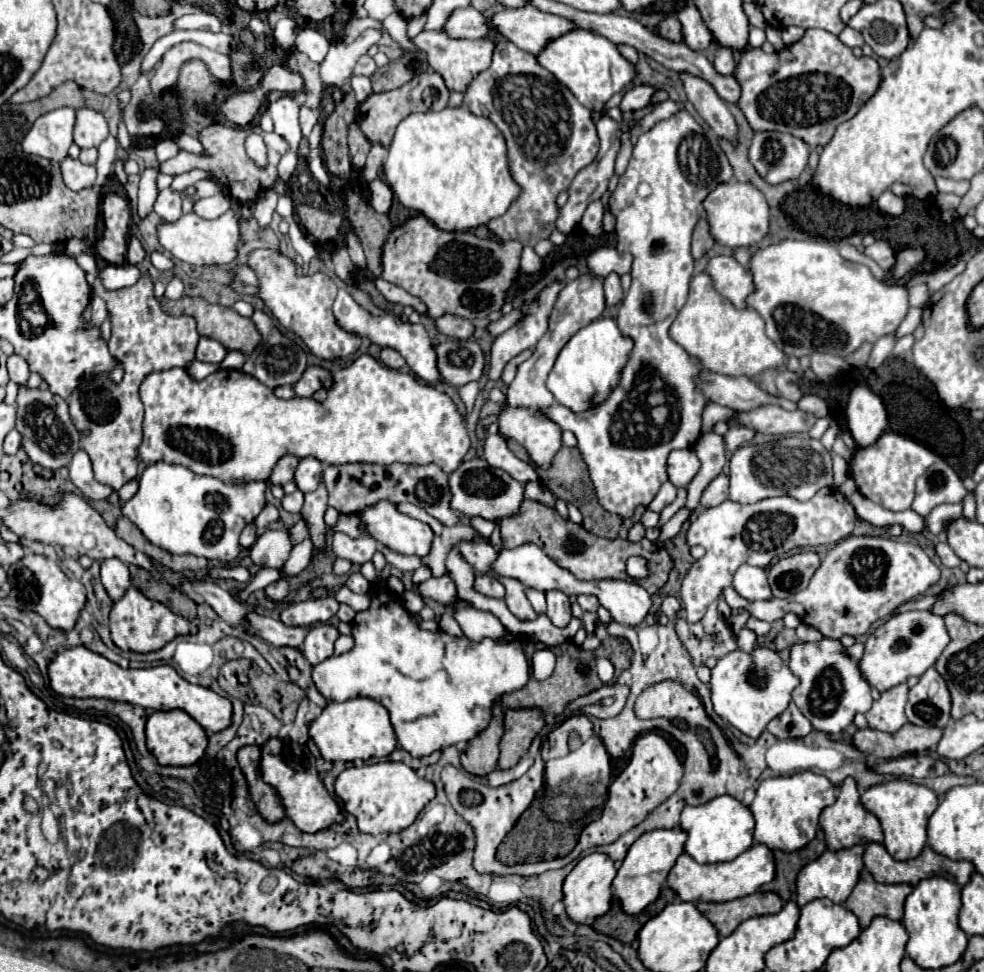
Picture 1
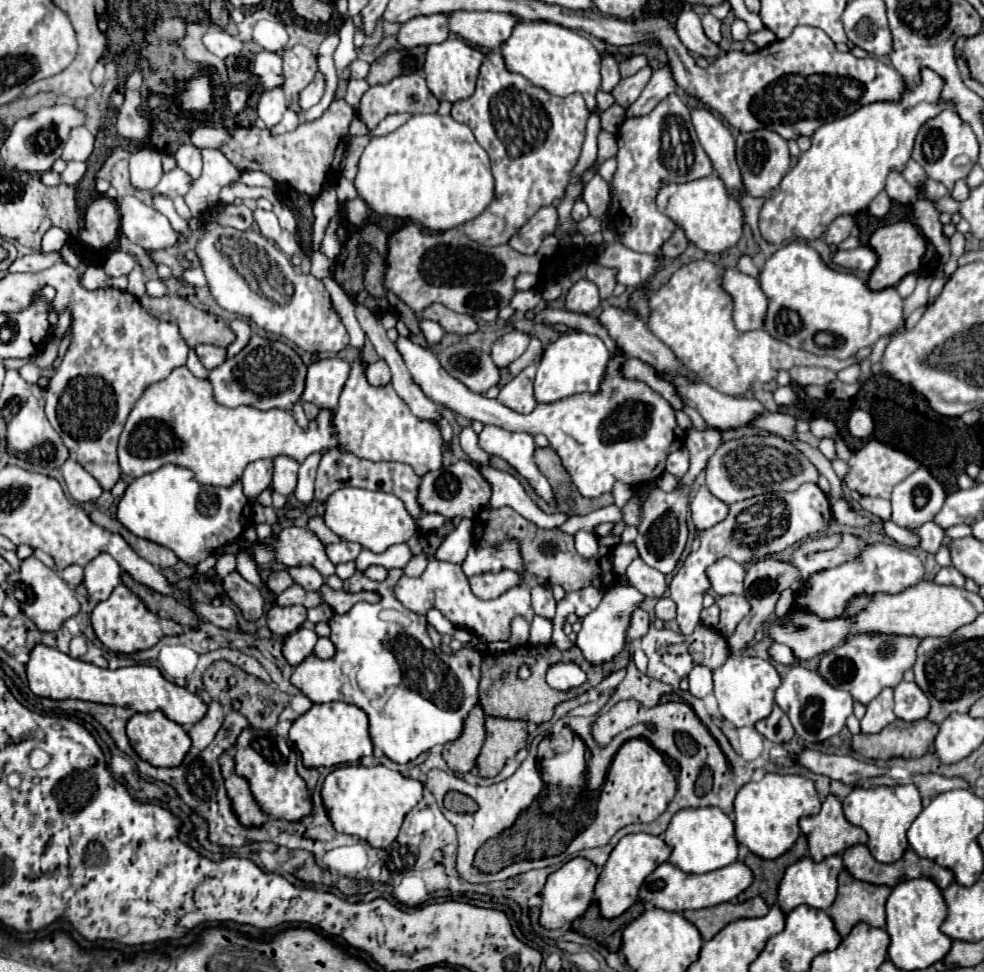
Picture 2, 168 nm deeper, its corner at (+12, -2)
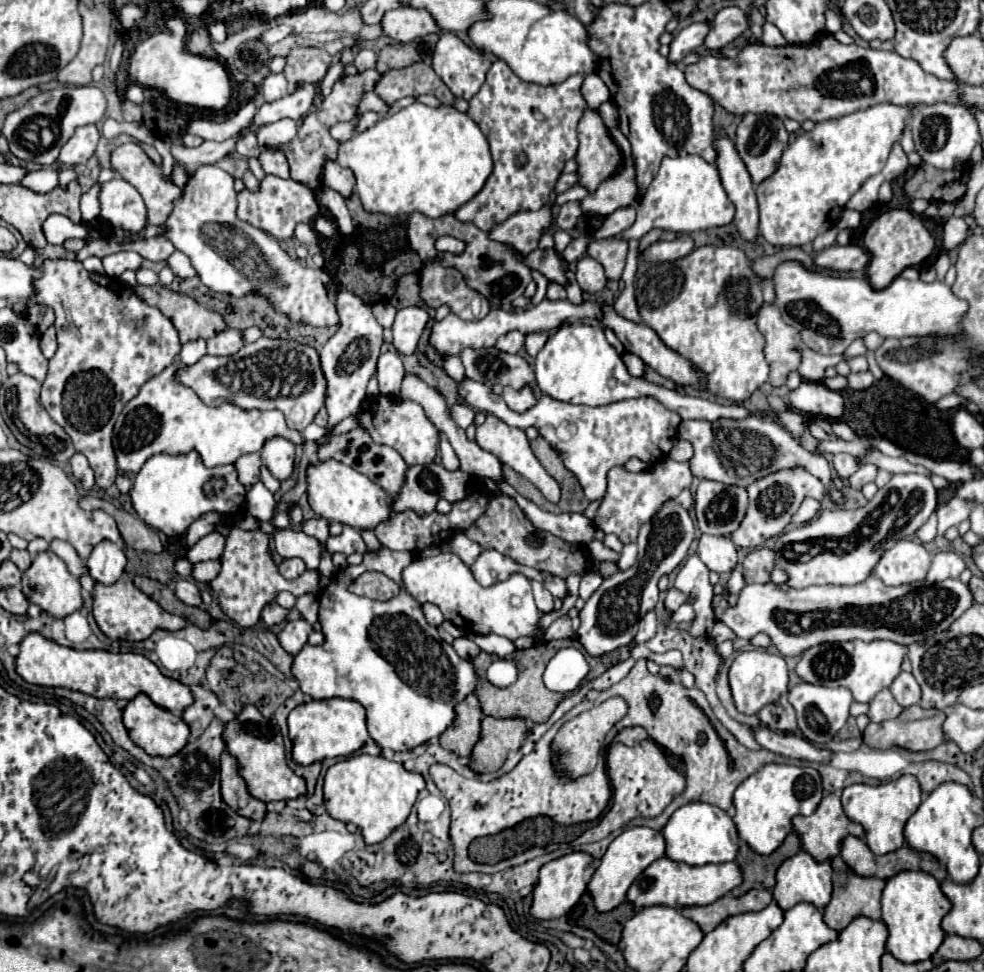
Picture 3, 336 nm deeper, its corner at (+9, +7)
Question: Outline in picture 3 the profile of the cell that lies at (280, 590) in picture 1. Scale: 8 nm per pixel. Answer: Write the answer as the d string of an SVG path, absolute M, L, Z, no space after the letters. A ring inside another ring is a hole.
M287 558L279 564L279 572L287 578L287 580L293 580L297 576L301 576L305 572L305 562L301 558Z

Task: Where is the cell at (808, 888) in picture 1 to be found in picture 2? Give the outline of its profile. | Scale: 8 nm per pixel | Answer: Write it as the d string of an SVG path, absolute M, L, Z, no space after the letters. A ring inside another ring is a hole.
M806 855L804 859L796 861L794 865L790 865L784 873L784 879L780 881L780 891L778 891L778 905L782 907L784 913L790 913L794 907L798 905L810 905L816 909L828 909L834 899L836 899L836 889L838 889L838 873L844 869L842 857L840 855L832 855L828 859L824 859L822 863L814 863L814 859L810 855Z

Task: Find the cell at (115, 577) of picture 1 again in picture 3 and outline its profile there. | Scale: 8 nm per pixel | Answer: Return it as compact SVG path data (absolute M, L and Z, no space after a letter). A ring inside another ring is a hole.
M103 540L93 548L93 552L87 560L87 566L89 566L89 574L95 582L113 584L123 574L125 562L127 562L127 558L125 558L123 548L109 540Z

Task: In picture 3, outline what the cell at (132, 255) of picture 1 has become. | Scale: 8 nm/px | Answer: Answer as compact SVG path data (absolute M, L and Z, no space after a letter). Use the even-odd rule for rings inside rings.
M117 252L103 258L105 274L111 278L117 278L125 270L137 270L141 266L143 258L137 252Z

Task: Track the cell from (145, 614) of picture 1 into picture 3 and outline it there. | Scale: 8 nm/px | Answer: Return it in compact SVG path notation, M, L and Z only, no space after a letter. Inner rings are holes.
M123 574L115 584L105 586L101 582L95 584L93 594L93 614L101 628L101 632L111 640L145 640L155 630L181 630L187 622L181 616L173 616L165 612L155 600L151 600L147 594L143 594L139 588L135 588L129 574Z

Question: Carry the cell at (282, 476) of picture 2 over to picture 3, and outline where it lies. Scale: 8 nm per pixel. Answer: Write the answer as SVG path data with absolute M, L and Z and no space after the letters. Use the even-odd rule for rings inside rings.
M273 436L265 442L265 452L261 450L261 460L277 480L285 480L293 474L295 444L281 436Z

